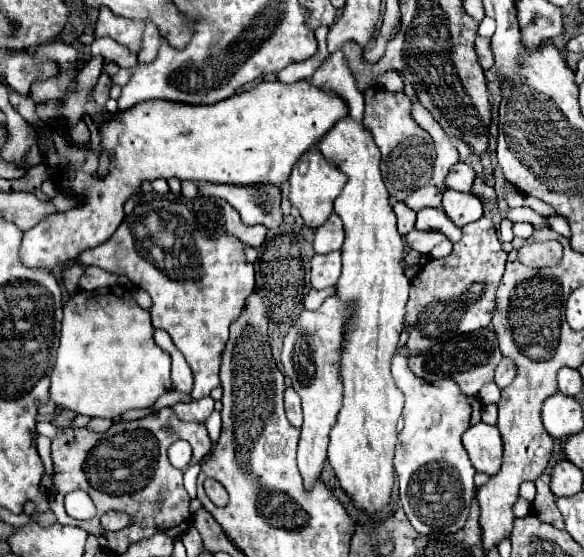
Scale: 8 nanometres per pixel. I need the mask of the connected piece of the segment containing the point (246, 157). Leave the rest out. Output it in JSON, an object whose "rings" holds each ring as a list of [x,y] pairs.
{"rings":[[[262,81],[252,91],[232,95],[230,99],[214,105],[182,105],[170,101],[138,103],[136,107],[120,115],[114,115],[112,121],[106,121],[100,127],[102,135],[100,151],[108,151],[112,161],[110,173],[104,179],[98,179],[96,173],[100,151],[94,153],[90,145],[84,147],[70,145],[66,141],[66,133],[62,129],[56,129],[48,133],[48,137],[42,141],[46,163],[52,171],[52,179],[60,191],[80,195],[82,199],[86,199],[86,205],[74,207],[66,213],[54,213],[48,219],[40,221],[30,231],[26,231],[20,247],[22,263],[26,263],[26,267],[52,269],[56,265],[66,265],[74,261],[84,249],[92,249],[110,239],[124,219],[124,201],[132,197],[140,189],[140,183],[144,181],[178,177],[180,181],[190,179],[190,181],[236,183],[236,185],[274,183],[280,187],[284,181],[288,181],[288,175],[294,163],[302,157],[302,153],[316,147],[316,143],[326,135],[326,131],[330,131],[330,127],[336,121],[344,119],[346,115],[348,107],[340,97],[324,93],[322,89],[310,85],[308,81],[296,81],[292,85],[284,85],[280,81],[272,83]]]}

